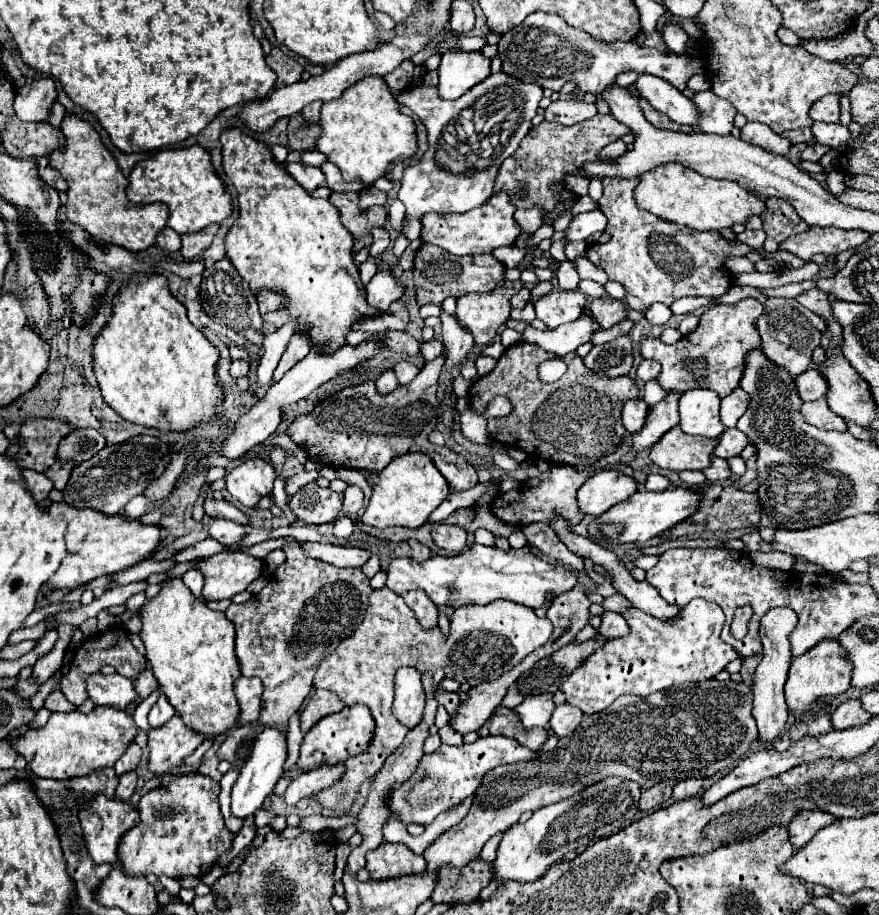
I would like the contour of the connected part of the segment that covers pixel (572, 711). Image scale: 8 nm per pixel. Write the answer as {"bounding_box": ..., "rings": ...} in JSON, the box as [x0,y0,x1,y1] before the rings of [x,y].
{"bounding_box":[549,702,583,738],"rings":[[[565,702],[565,704],[559,704],[559,706],[555,708],[549,726],[551,726],[551,730],[561,738],[561,736],[571,734],[571,732],[579,726],[581,718],[583,718],[583,712],[581,712],[577,706]]]}

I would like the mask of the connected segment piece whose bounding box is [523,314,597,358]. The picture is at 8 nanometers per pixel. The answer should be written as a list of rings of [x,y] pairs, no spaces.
[[[581,316],[575,322],[563,324],[555,330],[535,330],[535,328],[527,328],[523,332],[523,336],[533,336],[533,344],[553,352],[555,356],[563,358],[569,352],[575,352],[581,344],[589,342],[589,338],[593,336],[593,332],[597,330],[597,324],[593,322],[591,316]]]

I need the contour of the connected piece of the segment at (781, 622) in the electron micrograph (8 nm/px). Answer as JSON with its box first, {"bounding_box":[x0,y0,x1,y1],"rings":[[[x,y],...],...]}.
{"bounding_box":[753,608,797,744],"rings":[[[773,608],[761,618],[761,642],[763,642],[763,660],[759,662],[755,670],[755,682],[753,682],[753,716],[757,720],[759,728],[759,742],[761,744],[773,744],[775,738],[779,738],[785,732],[785,724],[789,720],[787,704],[783,698],[783,686],[787,682],[787,672],[791,664],[791,646],[789,646],[789,634],[793,632],[793,626],[797,624],[797,614],[789,608]]]}

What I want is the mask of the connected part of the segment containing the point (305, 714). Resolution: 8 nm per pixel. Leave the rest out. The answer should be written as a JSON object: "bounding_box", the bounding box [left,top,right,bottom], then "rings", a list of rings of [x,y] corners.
{"bounding_box":[301,690,345,732],"rings":[[[313,690],[301,712],[301,732],[307,732],[323,716],[343,710],[343,706],[345,704],[341,702],[341,698],[337,698],[337,694],[331,694],[329,690]]]}

